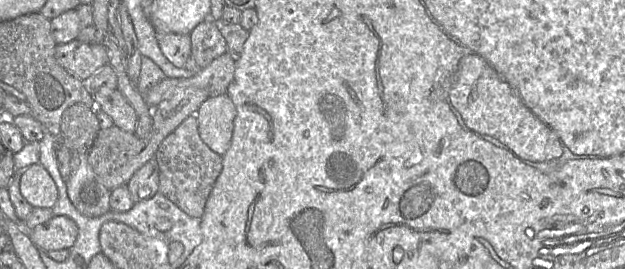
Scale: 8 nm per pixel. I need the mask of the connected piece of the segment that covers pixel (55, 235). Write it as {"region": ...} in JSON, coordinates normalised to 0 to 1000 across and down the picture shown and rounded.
{"region":[[[85,803],[78,822],[45,859],[45,874],[61,929],[80,937],[112,926],[125,877],[125,840],[106,803]]]}

